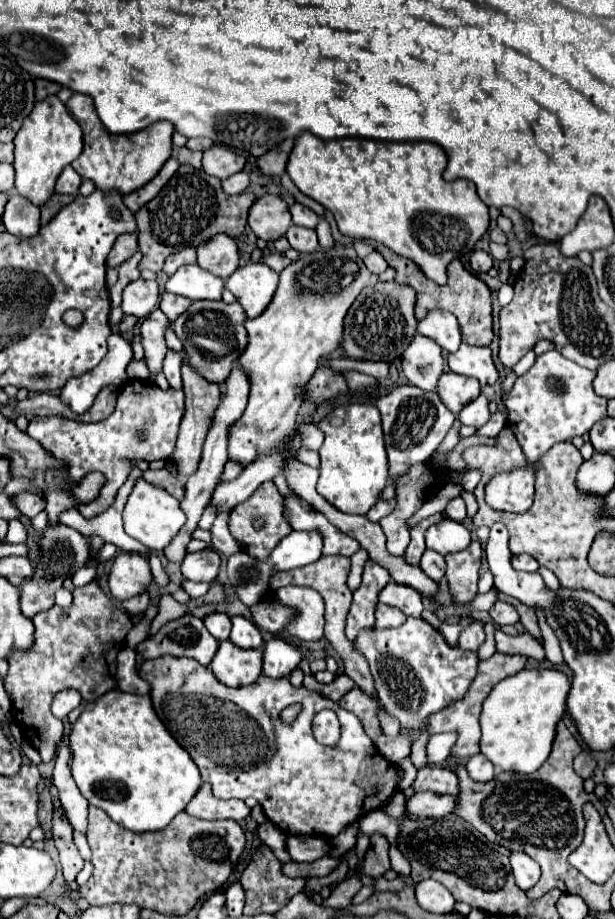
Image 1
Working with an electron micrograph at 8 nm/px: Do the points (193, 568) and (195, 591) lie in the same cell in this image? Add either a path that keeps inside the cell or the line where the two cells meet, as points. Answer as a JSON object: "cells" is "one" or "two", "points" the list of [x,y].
{"cells":"two","points":[[185,580],[197,583],[211,583]]}

